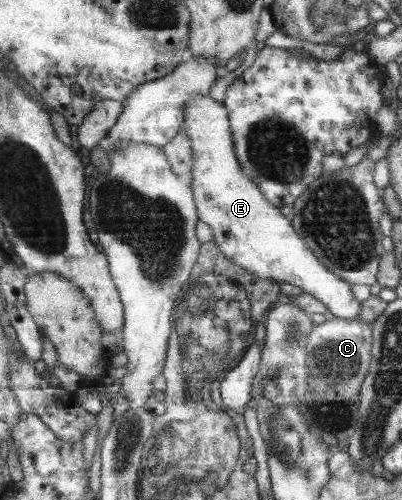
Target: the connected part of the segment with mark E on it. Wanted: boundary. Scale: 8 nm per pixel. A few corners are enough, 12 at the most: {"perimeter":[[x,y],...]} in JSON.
{"perimeter":[[186,104],[199,218],[233,262],[359,317],[331,272],[242,171],[230,112]]}

